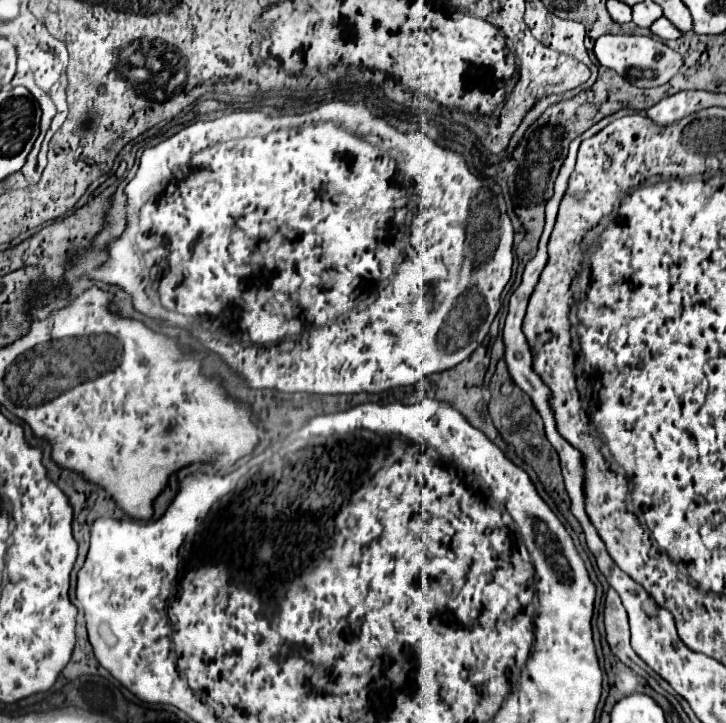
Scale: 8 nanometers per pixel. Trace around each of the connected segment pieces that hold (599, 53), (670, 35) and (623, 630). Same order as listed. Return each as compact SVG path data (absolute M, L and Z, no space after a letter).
M606 34L606 36L600 36L596 40L594 54L602 66L608 66L608 68L616 70L620 76L628 78L628 70L632 70L632 68L634 70L650 70L654 58L660 54L658 48L662 48L662 42L658 42L650 36L628 36L628 34L612 36L612 34Z
M660 16L660 20L654 20L654 22L652 22L650 32L656 34L658 38L662 38L662 40L676 40L676 38L682 36L682 32L680 32L678 28L672 28L670 20L664 18L664 16Z
M604 608L604 626L606 640L614 656L618 656L626 666L640 666L646 670L646 664L634 654L630 646L630 626L624 608Z

